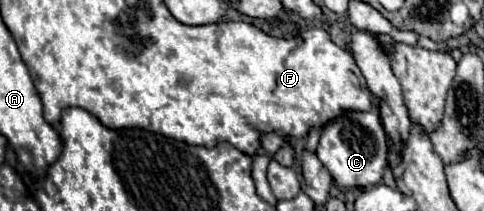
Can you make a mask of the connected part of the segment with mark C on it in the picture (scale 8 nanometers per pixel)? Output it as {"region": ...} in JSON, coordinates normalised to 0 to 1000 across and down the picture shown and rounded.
{"region":[[[711,526],[665,602],[653,697],[661,773],[702,886],[769,886],[789,848],[798,773],[798,659],[777,526]]]}

